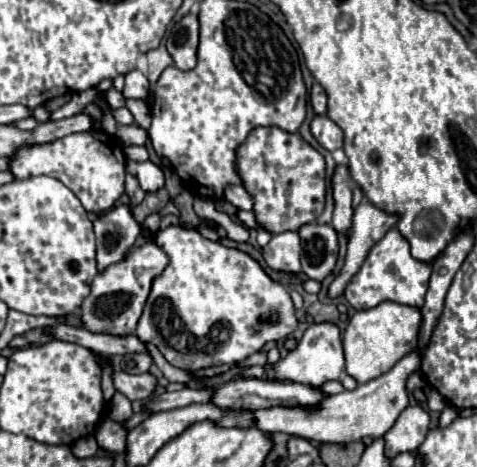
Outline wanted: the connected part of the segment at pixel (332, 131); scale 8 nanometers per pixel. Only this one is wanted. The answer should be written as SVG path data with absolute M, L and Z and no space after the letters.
M317 115L311 121L311 133L329 151L343 147L343 131L327 115Z

